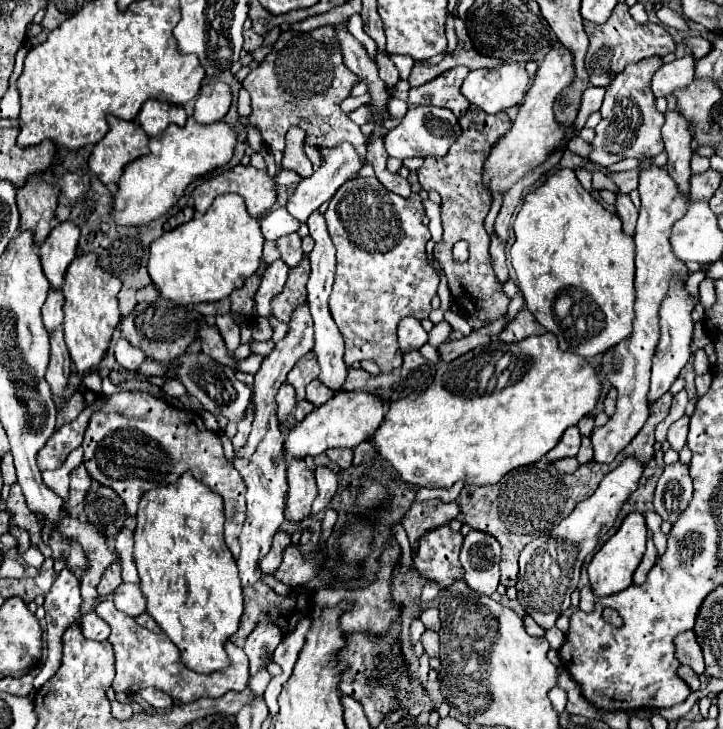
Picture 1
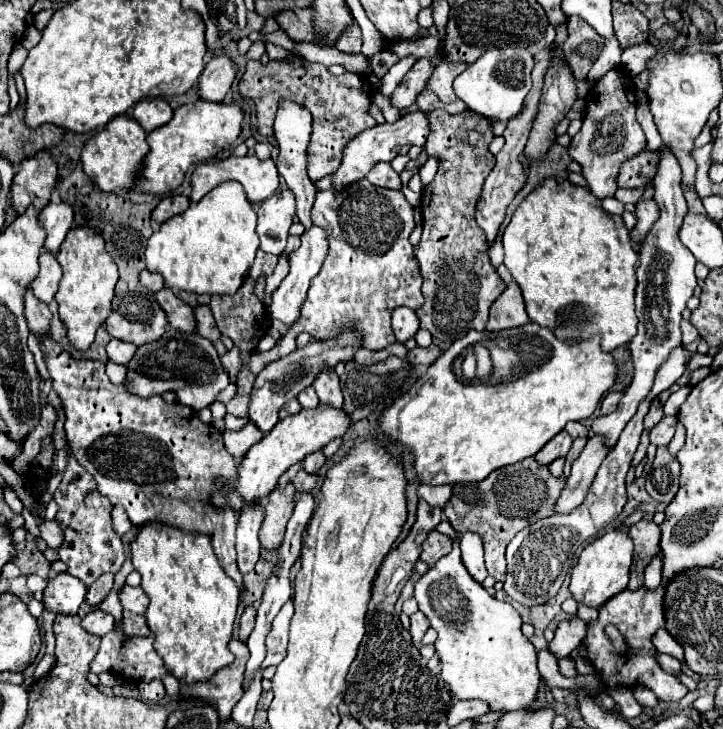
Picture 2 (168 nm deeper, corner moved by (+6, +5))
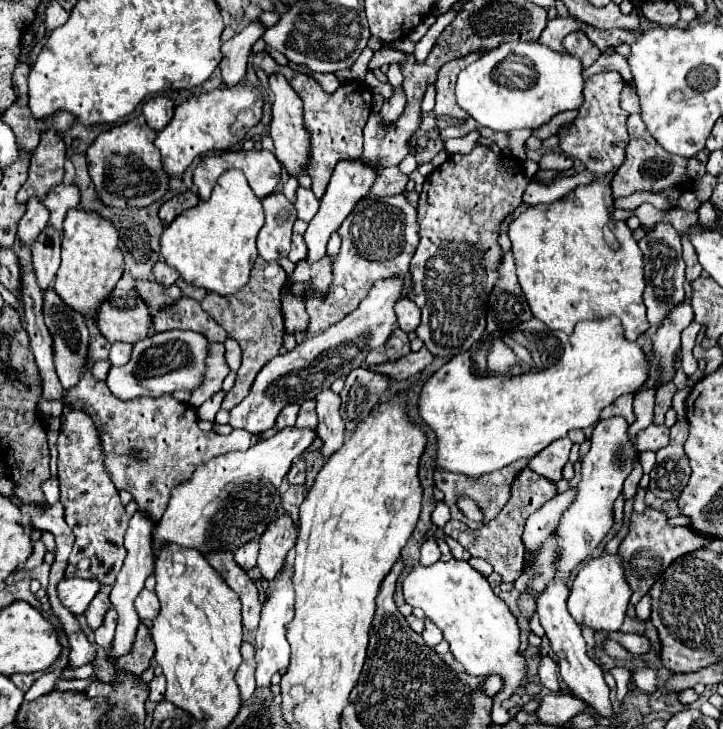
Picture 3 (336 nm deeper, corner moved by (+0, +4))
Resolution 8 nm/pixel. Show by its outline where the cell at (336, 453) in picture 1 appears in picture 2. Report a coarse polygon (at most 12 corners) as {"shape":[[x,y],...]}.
{"shape":[[322,451],[304,457],[302,469],[316,473],[324,465]]}

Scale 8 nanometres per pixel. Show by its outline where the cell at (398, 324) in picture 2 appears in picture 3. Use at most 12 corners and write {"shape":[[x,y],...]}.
{"shape":[[400,298],[394,310],[400,330],[418,328],[420,310],[410,298]]}

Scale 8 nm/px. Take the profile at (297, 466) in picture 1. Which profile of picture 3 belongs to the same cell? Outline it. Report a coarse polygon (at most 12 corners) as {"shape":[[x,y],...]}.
{"shape":[[288,512],[260,536],[258,568],[268,582],[296,544]]}

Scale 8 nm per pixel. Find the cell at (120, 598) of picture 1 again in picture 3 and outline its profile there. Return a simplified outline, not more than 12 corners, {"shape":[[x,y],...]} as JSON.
{"shape":[[138,594],[134,606],[142,620],[152,620],[160,612],[156,594]]}

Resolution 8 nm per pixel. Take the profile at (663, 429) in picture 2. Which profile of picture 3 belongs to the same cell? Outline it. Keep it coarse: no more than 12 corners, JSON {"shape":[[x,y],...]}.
{"shape":[[648,426],[638,434],[638,452],[670,442],[668,426]]}

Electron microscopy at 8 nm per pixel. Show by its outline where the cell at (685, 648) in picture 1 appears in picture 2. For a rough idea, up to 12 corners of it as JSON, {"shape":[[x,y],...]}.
{"shape":[[666,629],[654,633],[652,645],[658,653],[684,661],[684,649]]}

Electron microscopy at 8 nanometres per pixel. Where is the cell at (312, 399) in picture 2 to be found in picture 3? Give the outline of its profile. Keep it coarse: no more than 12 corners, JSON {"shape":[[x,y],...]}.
{"shape":[[316,402],[302,404],[296,424],[316,428]]}

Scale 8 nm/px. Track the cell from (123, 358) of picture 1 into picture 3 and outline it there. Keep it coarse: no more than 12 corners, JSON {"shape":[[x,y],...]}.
{"shape":[[116,342],[110,364],[124,366],[130,360],[132,344]]}

